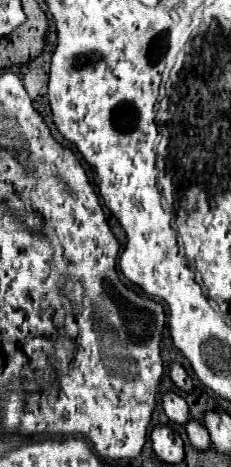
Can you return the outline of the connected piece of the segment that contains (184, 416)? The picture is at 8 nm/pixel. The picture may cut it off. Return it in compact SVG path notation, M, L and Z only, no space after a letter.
M162 392L160 394L160 404L166 412L166 416L174 422L186 424L190 420L190 412L188 412L188 404L176 394L176 392Z

